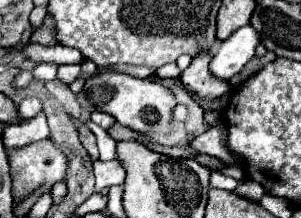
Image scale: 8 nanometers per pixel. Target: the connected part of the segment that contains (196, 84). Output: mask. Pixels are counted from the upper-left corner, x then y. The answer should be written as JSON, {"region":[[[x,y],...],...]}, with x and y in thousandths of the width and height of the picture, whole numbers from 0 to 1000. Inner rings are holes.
{"region":[[[698,252],[691,261],[651,261],[631,307],[598,344],[598,372],[664,454],[691,454],[711,463],[724,445],[738,445],[764,390],[751,372],[718,372],[718,353],[704,353],[704,335],[691,326],[691,289],[698,289]]]}

